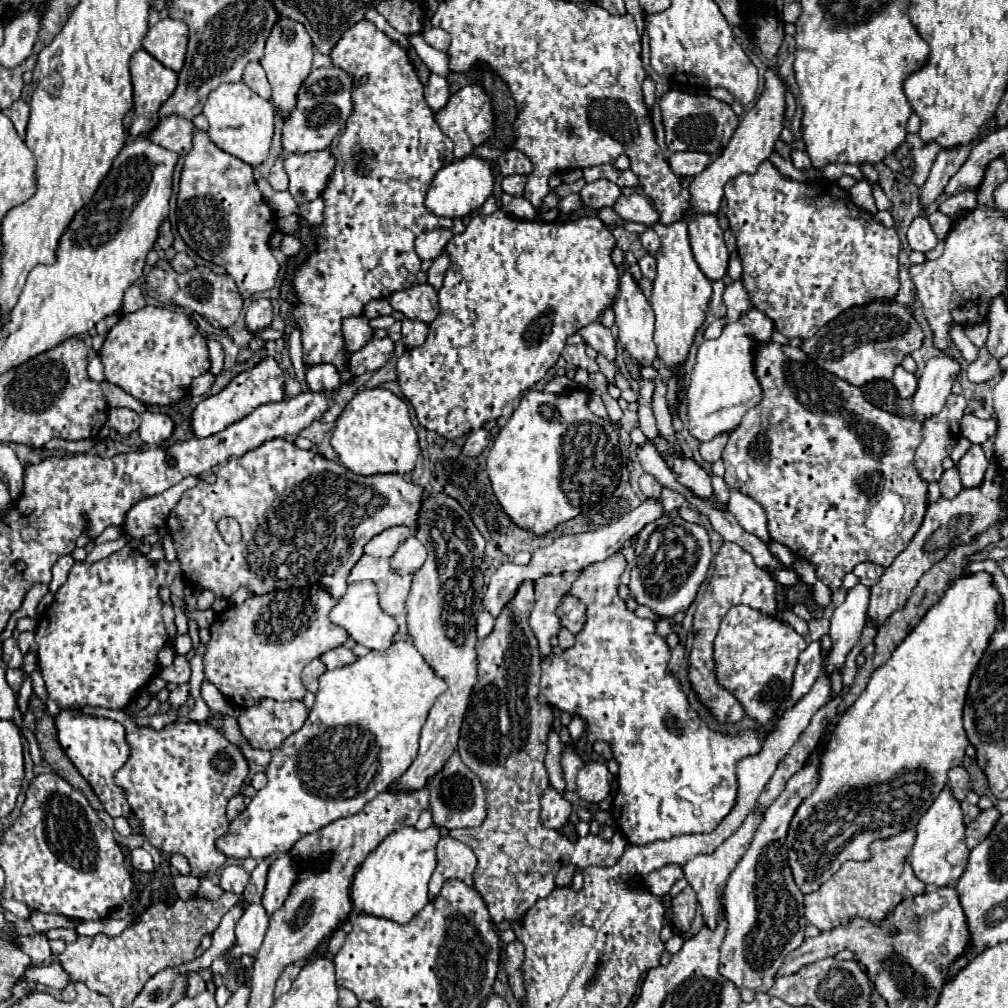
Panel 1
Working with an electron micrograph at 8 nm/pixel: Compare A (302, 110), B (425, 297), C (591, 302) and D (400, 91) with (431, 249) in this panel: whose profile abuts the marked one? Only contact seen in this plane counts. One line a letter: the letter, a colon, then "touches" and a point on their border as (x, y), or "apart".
A: apart
B: apart
C: touches (447, 242)
D: touches (422, 233)

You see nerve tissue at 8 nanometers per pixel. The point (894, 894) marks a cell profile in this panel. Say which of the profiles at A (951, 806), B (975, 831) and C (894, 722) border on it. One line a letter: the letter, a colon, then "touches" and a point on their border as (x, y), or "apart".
A: touches (910, 863)
B: apart
C: touches (858, 860)

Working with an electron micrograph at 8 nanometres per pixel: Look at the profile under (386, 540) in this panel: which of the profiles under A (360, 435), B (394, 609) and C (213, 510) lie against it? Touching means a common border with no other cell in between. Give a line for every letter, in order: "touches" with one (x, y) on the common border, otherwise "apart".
A: apart
B: touches (375, 556)
C: touches (383, 531)

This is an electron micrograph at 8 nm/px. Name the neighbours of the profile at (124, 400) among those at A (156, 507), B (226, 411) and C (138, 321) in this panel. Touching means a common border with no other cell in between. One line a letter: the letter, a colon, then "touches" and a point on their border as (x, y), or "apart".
A: apart
B: apart
C: touches (127, 392)

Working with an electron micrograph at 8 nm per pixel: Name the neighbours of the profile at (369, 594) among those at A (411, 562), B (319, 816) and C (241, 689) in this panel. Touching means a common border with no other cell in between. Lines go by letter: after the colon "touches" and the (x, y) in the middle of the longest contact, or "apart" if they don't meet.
A: apart
B: touches (384, 649)
C: touches (336, 623)

